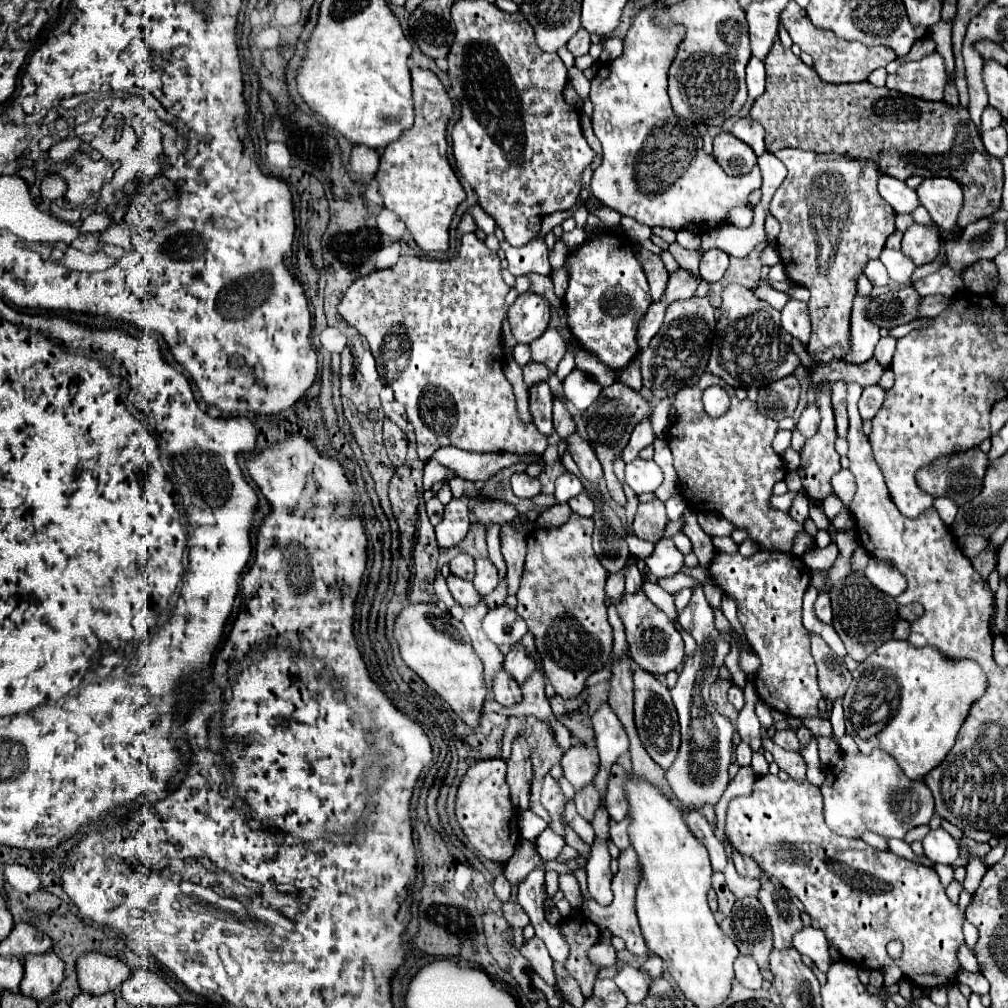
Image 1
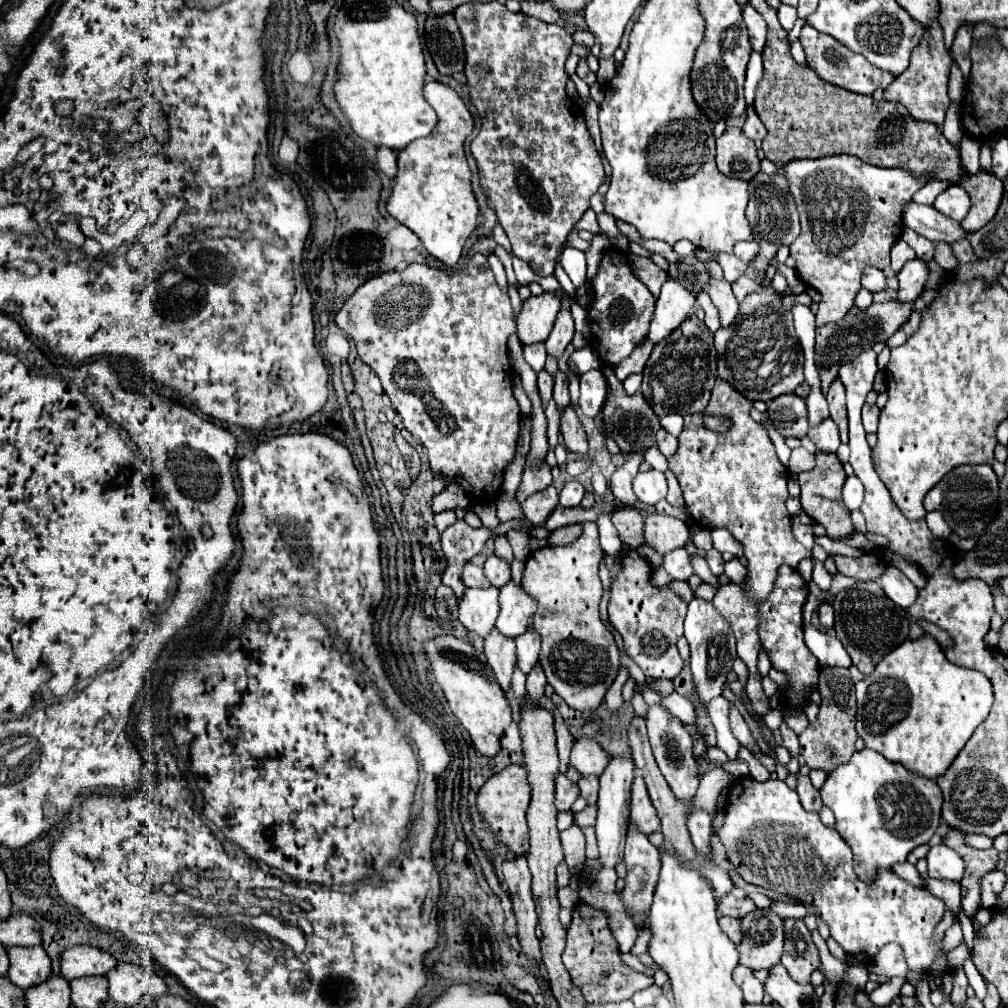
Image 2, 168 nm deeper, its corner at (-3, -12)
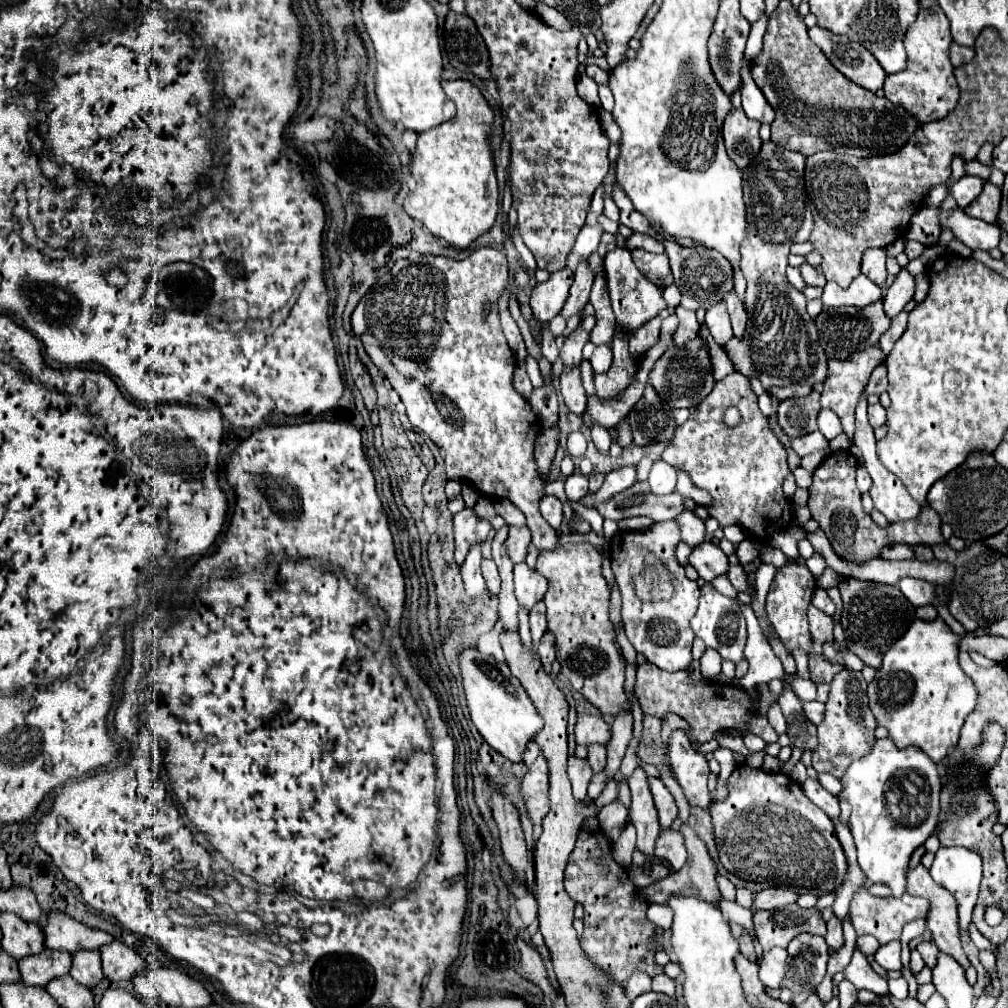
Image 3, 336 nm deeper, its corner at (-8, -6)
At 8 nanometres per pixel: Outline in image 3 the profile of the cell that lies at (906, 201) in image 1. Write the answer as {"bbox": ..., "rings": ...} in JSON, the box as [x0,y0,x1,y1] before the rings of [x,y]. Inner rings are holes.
{"bbox":[940,209,1000,251],"rings":[[[956,209],[952,213],[942,211],[940,213],[940,225],[950,227],[954,231],[954,237],[964,241],[970,249],[982,249],[990,251],[998,247],[1000,243],[1000,227],[984,223],[980,219],[968,217],[962,209]]]}

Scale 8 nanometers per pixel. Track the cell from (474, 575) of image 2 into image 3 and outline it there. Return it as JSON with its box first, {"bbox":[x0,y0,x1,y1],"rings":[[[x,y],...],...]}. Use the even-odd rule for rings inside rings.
{"bbox":[482,559,500,593],"rings":[[[492,559],[482,561],[482,573],[484,573],[484,579],[486,579],[486,585],[488,585],[490,593],[498,593],[500,591],[500,577],[498,577],[496,563]]]}

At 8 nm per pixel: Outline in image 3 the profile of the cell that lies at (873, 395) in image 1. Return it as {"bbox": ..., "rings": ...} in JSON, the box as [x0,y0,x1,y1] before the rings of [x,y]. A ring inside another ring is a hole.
{"bbox":[868,403,886,427],"rings":[[[876,403],[876,405],[868,405],[868,419],[870,419],[870,425],[872,427],[880,427],[886,423],[886,409]]]}

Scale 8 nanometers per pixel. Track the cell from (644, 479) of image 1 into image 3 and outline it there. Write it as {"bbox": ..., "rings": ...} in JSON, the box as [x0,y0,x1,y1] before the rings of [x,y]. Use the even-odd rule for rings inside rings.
{"bbox":[648,459,676,495],"rings":[[[662,459],[654,461],[648,483],[650,483],[652,493],[668,495],[668,493],[676,491],[676,469],[672,465],[668,465],[666,461],[662,461]]]}

